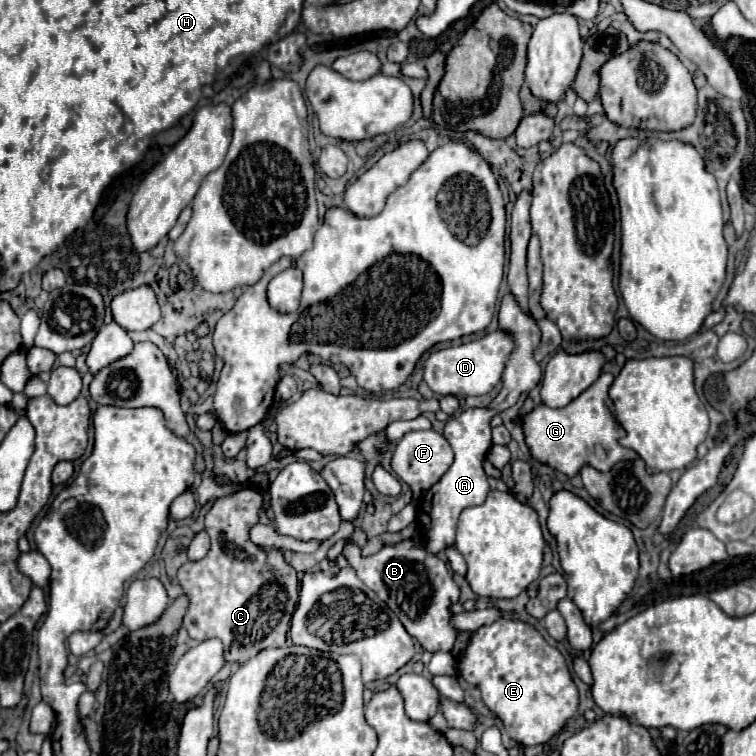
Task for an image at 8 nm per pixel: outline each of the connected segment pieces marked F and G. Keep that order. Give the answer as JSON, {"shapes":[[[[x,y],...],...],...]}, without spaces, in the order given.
{"shapes":[[[[420,430],[402,436],[402,440],[394,448],[390,466],[396,472],[396,476],[412,488],[414,498],[420,498],[436,480],[440,480],[440,476],[448,470],[452,460],[454,460],[452,448],[442,434],[438,434],[436,430]]],[[[602,372],[600,378],[568,406],[548,408],[546,404],[538,404],[532,412],[518,416],[518,424],[524,432],[530,456],[536,462],[564,472],[566,476],[576,476],[584,464],[608,472],[616,462],[636,460],[638,454],[630,448],[620,446],[618,442],[624,436],[624,428],[616,420],[612,400],[608,398],[608,388],[612,380],[614,376],[610,372]]]]}

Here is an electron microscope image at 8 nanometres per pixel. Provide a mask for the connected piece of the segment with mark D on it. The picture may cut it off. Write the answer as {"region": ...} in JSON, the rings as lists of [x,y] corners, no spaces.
{"region":[[[502,328],[472,340],[468,344],[460,346],[450,346],[444,350],[438,350],[430,354],[424,366],[424,382],[440,396],[450,396],[450,394],[464,394],[464,396],[482,396],[488,394],[500,380],[504,372],[504,364],[508,356],[514,352],[516,342],[508,332]]]}

